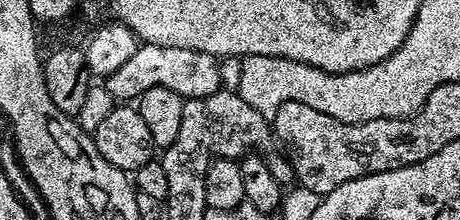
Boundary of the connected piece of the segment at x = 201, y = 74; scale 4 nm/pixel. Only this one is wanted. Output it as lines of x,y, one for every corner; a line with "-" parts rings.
150,42
138,45
135,56
104,79
103,85
115,100
129,104
141,97
147,88
171,88
180,98
202,98
222,89
221,70
218,59
207,52
191,48
167,48

